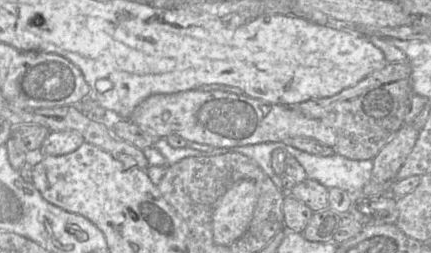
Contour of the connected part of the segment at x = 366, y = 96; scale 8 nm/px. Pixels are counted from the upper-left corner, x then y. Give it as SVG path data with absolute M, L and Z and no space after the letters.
M407 61L387 63L384 68L332 97L285 106L330 127L336 136L335 153L352 160L373 159L404 124L411 88L410 76L411 67Z

